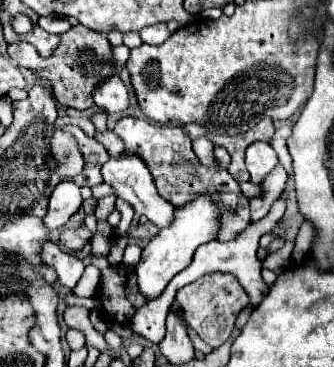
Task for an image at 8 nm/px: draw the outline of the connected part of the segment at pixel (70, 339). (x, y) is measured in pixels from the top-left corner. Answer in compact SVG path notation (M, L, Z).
M69 329L65 338L72 351L81 349L86 343L84 334L74 329Z

